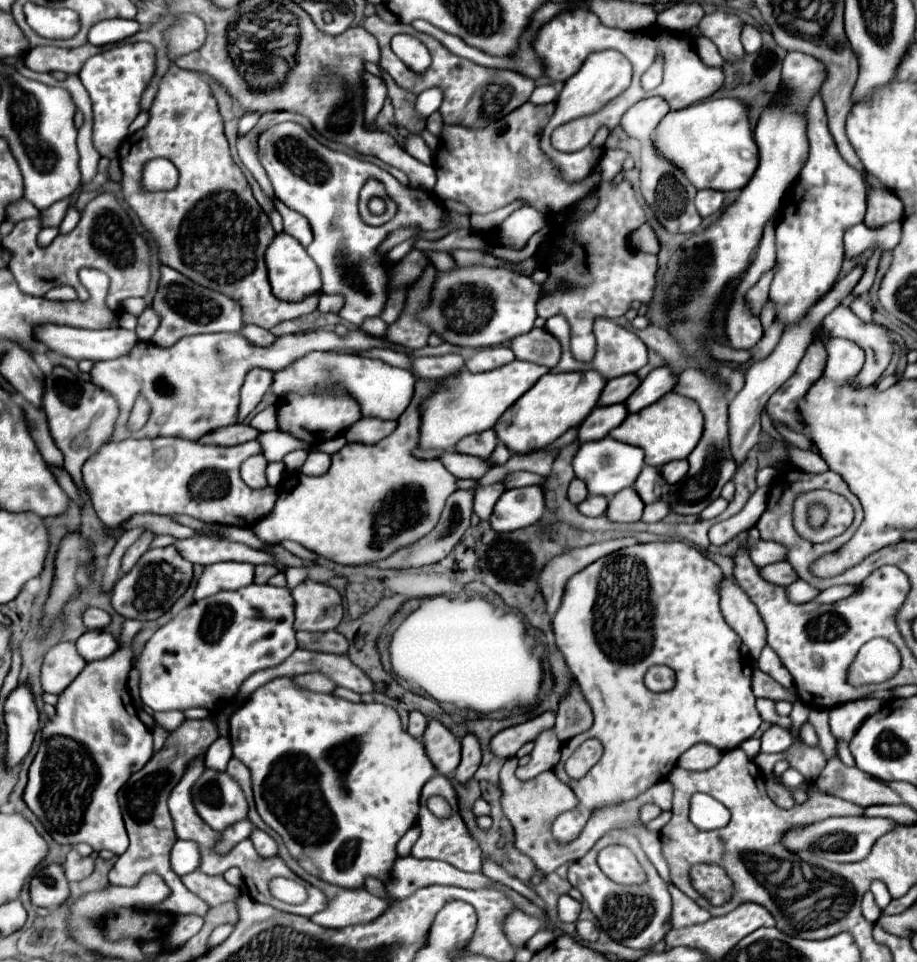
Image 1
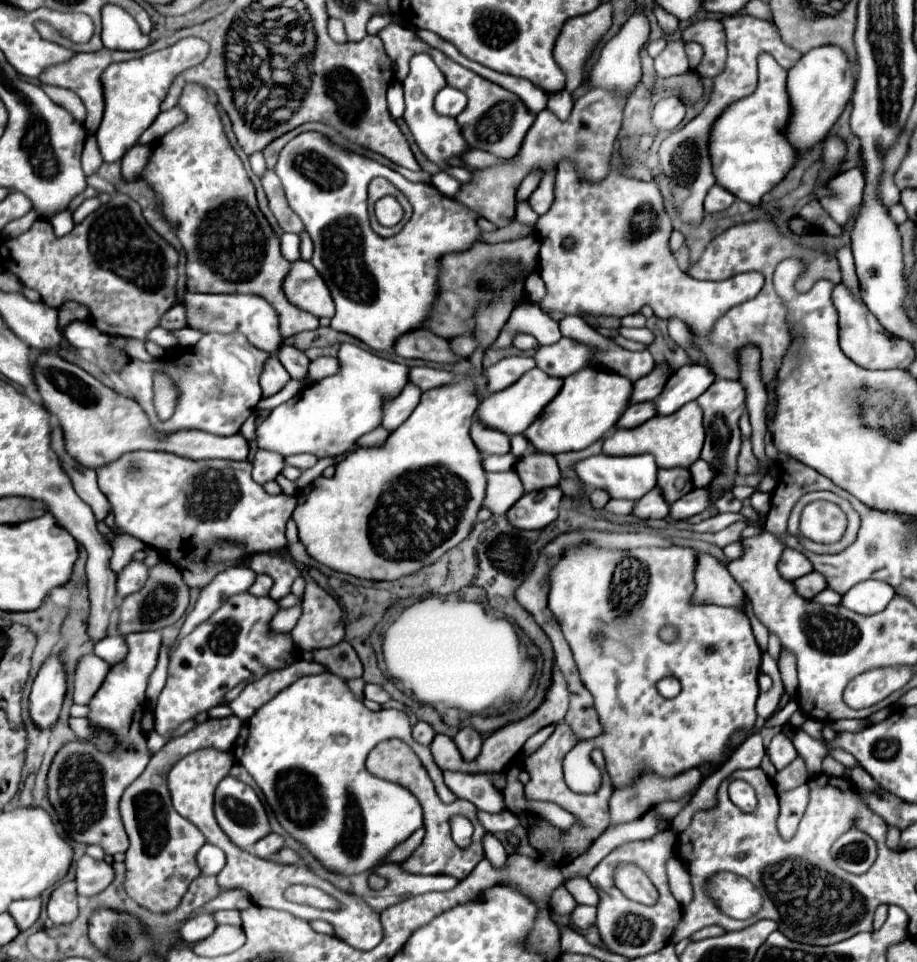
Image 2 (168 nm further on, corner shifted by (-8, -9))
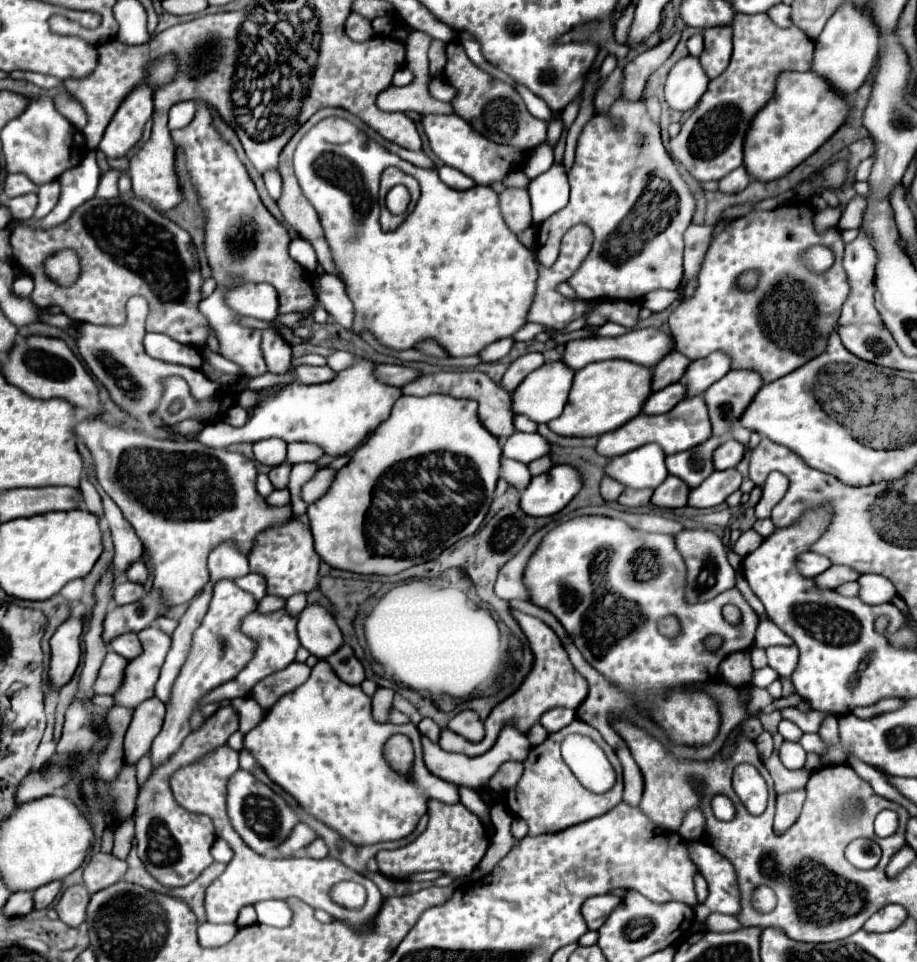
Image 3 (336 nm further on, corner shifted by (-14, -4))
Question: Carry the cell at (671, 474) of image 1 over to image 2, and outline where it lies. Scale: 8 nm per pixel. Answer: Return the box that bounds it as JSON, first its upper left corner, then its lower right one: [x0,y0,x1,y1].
[690,458,716,488]

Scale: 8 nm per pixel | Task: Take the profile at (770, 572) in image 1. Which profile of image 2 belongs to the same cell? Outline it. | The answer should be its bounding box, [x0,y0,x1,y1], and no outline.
[794,572,828,600]

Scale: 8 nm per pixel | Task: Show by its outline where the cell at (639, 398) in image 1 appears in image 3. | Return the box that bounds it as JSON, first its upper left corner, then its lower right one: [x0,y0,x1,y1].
[682,353,730,397]

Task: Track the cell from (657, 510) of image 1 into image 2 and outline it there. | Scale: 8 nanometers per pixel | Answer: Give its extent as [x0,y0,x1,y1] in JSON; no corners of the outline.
[670,488,712,520]

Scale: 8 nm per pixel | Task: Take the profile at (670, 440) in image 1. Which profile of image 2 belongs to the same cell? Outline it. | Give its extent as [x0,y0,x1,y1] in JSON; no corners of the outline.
[602,402,704,468]

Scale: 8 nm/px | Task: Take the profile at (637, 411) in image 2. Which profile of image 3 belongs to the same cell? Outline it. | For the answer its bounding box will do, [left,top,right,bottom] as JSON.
[642,383,684,415]

